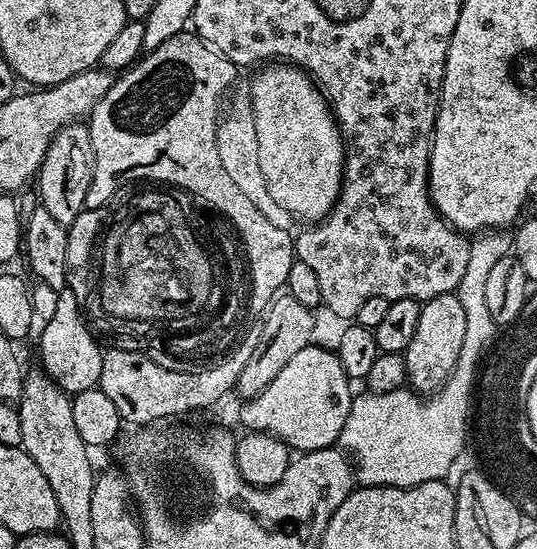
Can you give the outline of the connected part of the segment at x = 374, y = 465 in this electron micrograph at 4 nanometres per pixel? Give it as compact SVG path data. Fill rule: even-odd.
M483 232L476 238L479 239L471 242L469 265L465 267L465 276L461 276L457 291L461 308L465 308L465 344L461 344L461 356L457 356L457 364L447 381L426 396L404 388L380 394L356 393L352 397L349 416L345 416L345 428L341 428L338 445L349 455L359 486L416 486L446 479L451 465L458 460L467 442L467 417L473 414L473 391L477 386L477 375L491 343L497 337L497 324L485 301L485 284L497 260L508 257L513 250L513 238L507 232Z

